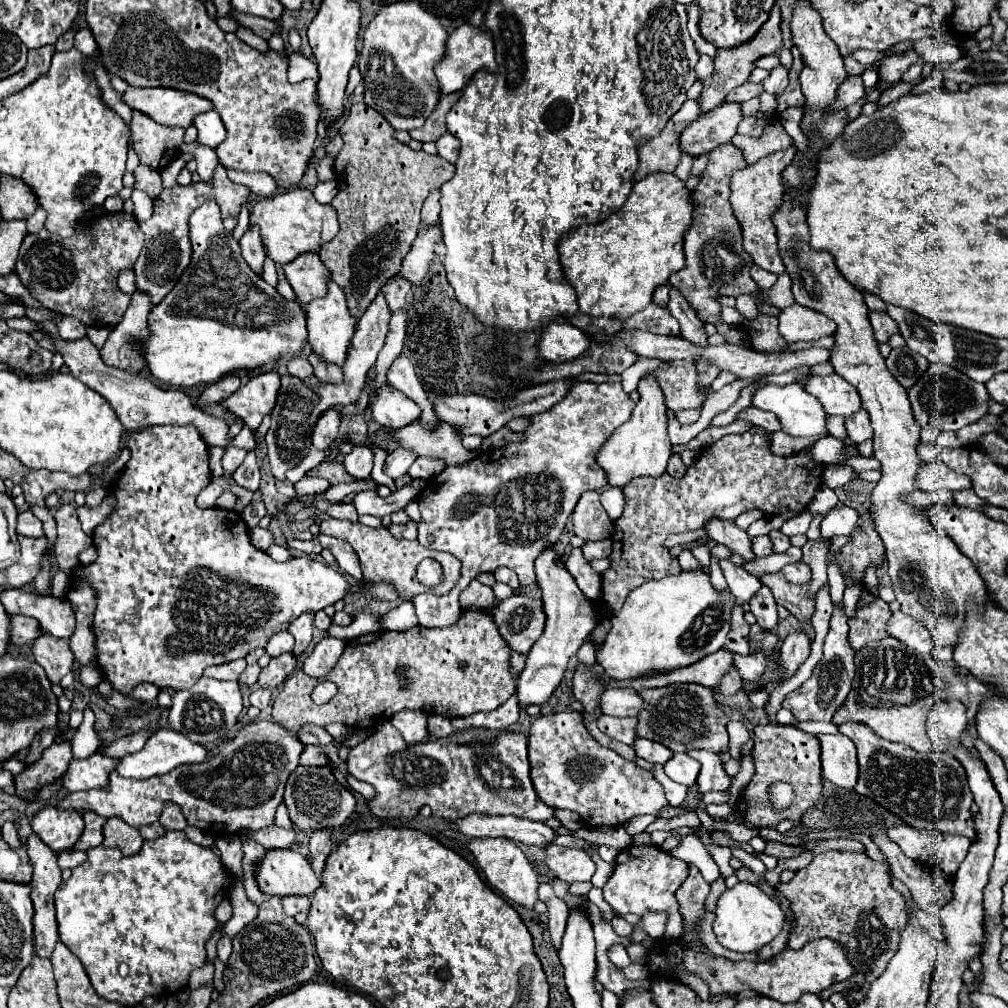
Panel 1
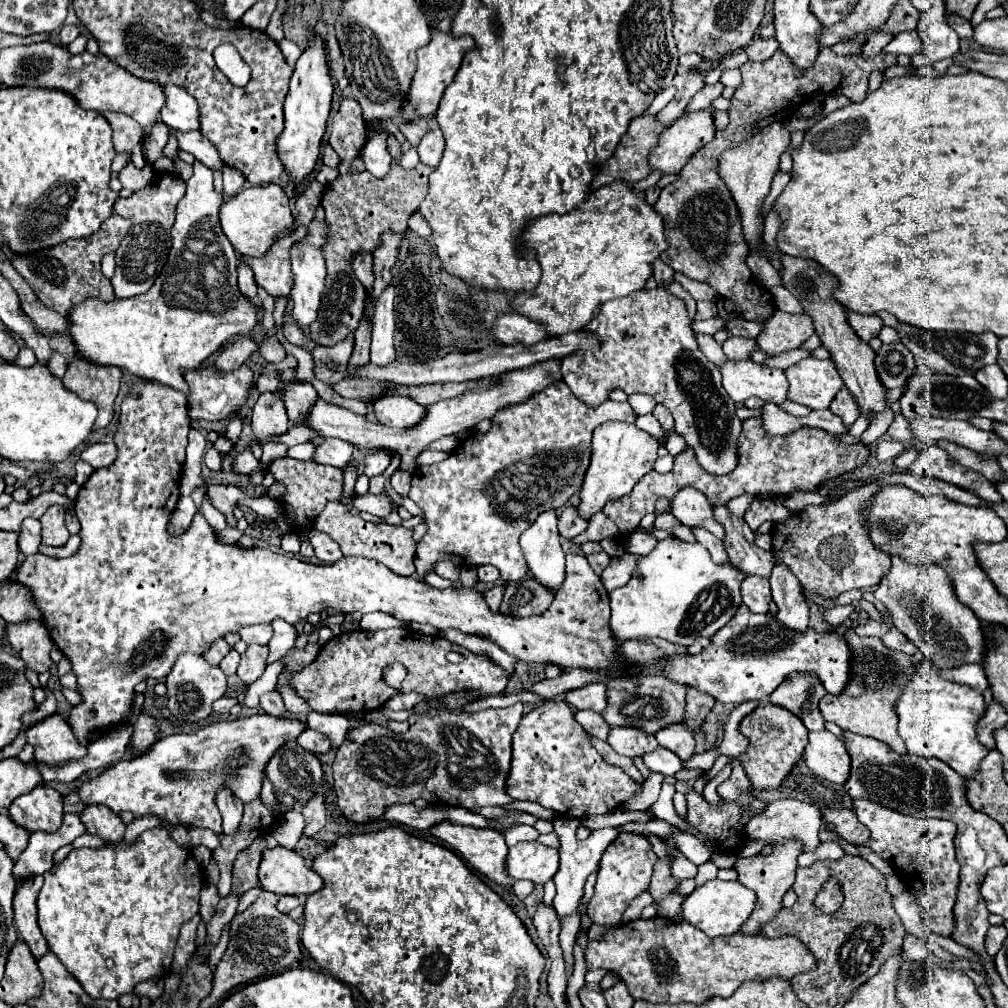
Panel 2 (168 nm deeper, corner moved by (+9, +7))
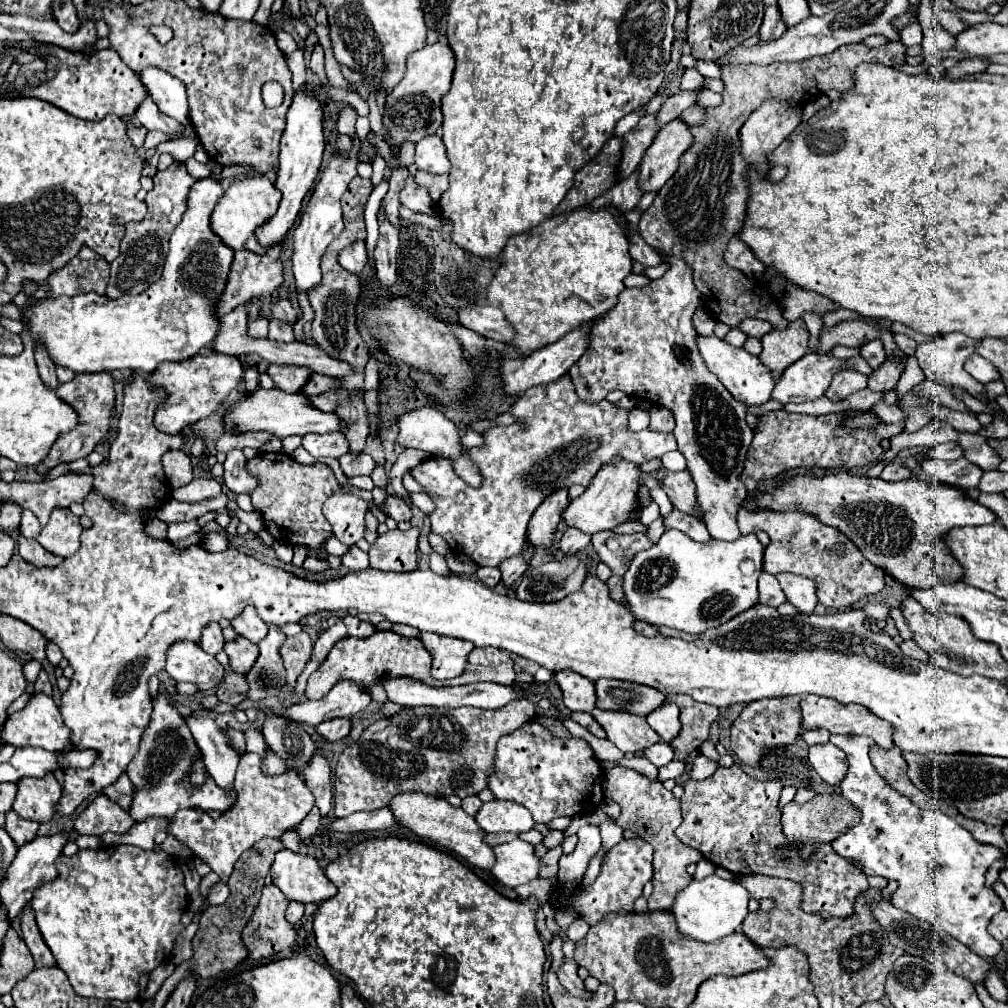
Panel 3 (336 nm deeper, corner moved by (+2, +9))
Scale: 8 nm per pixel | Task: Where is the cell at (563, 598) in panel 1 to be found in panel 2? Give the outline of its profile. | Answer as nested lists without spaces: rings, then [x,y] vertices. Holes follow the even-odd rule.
[[[541,512],[541,516],[521,534],[521,548],[531,574],[555,592],[565,580],[565,554],[559,544],[557,512]]]

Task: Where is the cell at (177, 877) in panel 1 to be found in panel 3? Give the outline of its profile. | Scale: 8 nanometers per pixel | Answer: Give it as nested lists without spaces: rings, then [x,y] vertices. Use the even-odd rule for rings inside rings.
[[[120,844],[120,846],[112,846],[112,848],[98,848],[98,850],[78,850],[74,856],[60,856],[56,862],[58,868],[58,876],[52,882],[46,882],[44,886],[40,886],[32,898],[32,908],[36,914],[36,924],[42,932],[44,942],[48,944],[48,948],[52,950],[56,964],[68,974],[70,984],[74,986],[74,990],[80,996],[86,998],[108,998],[108,1000],[136,1000],[140,994],[138,988],[138,980],[142,974],[150,974],[160,962],[166,962],[172,958],[172,950],[176,944],[176,938],[180,936],[180,932],[184,930],[182,914],[186,912],[188,906],[188,890],[184,886],[184,872],[176,866],[176,862],[172,860],[170,854],[166,854],[164,850],[154,852],[154,850],[140,850],[136,846],[128,846],[128,844]]]

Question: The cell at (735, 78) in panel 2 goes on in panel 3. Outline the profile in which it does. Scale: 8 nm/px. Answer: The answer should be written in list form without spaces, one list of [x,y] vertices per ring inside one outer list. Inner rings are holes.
[[[698,60],[696,70],[698,70],[704,78],[720,78],[720,66],[716,66],[714,62],[702,62],[702,60]]]

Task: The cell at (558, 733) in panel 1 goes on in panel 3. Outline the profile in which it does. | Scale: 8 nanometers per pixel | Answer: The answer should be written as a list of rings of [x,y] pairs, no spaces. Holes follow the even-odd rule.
[[[530,720],[512,734],[506,734],[498,742],[496,750],[496,766],[490,782],[490,790],[500,800],[512,800],[524,804],[536,822],[550,822],[560,816],[576,816],[582,810],[596,810],[604,804],[604,790],[602,790],[602,774],[598,770],[598,760],[594,756],[592,746],[582,738],[556,738],[544,724],[538,720]]]

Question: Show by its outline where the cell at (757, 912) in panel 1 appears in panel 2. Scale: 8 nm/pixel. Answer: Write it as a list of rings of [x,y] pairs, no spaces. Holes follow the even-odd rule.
[[[715,878],[715,880],[705,882],[703,886],[697,886],[685,898],[683,908],[681,908],[681,918],[693,924],[695,928],[699,928],[701,932],[705,932],[709,938],[717,938],[717,936],[731,936],[739,932],[741,924],[749,918],[753,908],[755,908],[755,894],[749,888],[745,888],[739,880],[723,882]]]

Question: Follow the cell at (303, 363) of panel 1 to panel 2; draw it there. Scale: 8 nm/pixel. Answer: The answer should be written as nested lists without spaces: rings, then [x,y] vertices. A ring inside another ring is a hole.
[[[267,336],[263,340],[263,344],[259,346],[259,352],[261,356],[267,360],[267,362],[279,362],[285,358],[285,348],[283,344],[277,340],[277,336]]]

